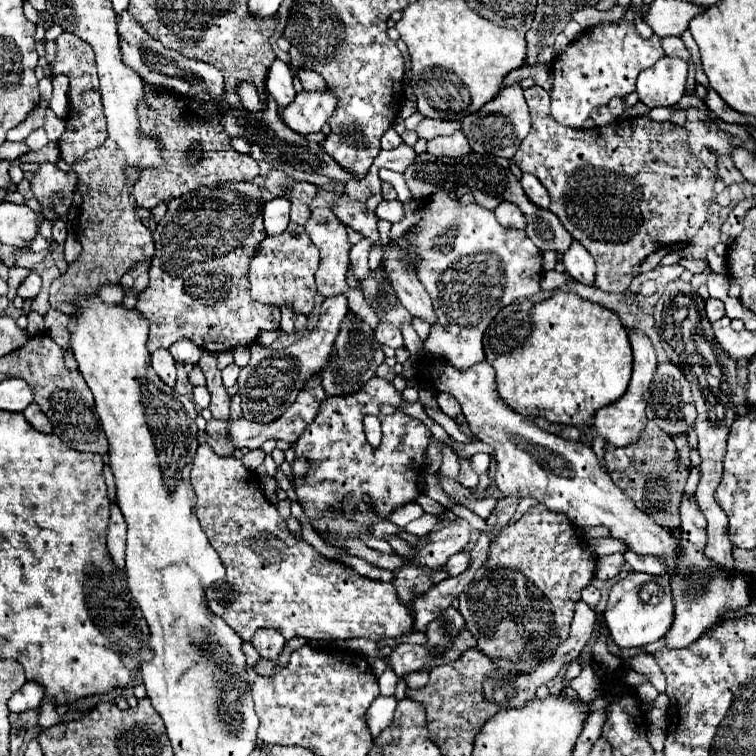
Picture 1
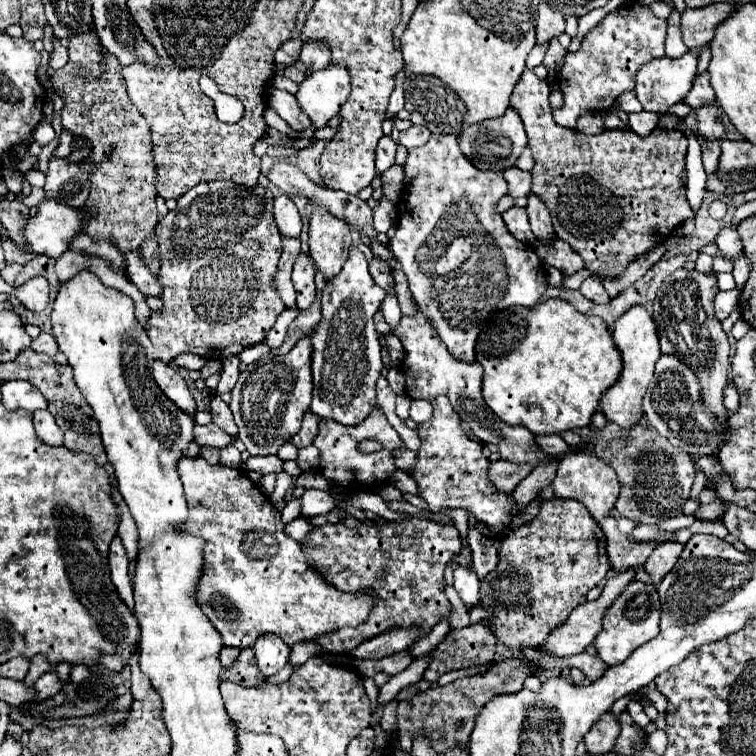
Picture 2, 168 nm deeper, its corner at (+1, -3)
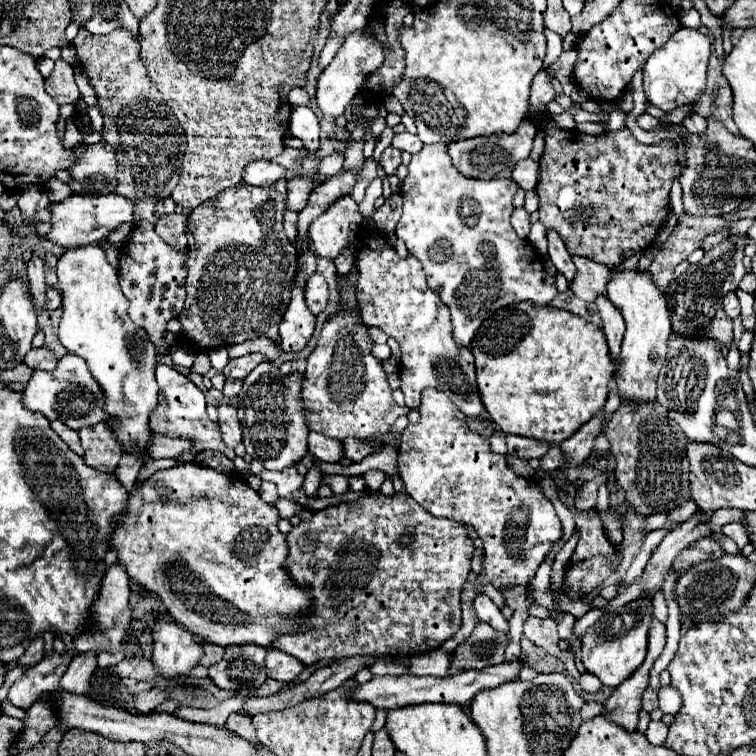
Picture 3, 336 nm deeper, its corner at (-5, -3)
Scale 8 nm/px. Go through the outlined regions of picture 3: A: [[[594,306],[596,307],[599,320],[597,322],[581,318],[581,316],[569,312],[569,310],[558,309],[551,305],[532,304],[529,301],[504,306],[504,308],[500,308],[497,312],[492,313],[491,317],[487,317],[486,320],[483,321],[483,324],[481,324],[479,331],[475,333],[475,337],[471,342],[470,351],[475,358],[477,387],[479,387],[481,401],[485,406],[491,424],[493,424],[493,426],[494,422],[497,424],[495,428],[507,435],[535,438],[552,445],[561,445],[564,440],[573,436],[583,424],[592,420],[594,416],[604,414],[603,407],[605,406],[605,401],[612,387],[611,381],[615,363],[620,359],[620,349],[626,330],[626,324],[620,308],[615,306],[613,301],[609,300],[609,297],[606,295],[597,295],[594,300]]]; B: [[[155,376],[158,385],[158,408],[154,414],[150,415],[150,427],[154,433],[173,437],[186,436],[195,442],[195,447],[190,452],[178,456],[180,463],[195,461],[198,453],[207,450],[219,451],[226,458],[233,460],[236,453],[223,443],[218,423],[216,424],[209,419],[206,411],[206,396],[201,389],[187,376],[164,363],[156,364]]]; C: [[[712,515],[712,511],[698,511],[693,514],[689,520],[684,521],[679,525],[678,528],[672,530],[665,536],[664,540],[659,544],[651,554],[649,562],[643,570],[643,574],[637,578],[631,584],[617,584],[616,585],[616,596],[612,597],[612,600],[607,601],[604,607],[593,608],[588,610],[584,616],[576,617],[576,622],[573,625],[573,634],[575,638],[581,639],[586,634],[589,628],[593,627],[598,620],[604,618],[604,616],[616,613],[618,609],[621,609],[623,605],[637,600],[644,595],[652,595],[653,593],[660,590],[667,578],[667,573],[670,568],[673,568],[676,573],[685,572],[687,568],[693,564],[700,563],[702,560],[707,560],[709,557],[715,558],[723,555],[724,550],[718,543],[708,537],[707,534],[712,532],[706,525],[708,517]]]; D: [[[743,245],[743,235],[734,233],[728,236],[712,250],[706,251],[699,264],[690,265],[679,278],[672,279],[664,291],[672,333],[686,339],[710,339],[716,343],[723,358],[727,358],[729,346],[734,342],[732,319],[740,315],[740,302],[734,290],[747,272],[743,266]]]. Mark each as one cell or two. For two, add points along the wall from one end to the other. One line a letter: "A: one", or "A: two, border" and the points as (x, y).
A: two, border (600, 321), (602, 332), (606, 338), (608, 352), (614, 363)
B: one
C: two, border (705, 537), (700, 537), (684, 549), (674, 559), (672, 567)
D: two, border (733, 291), (729, 291), (722, 298), (721, 303), (722, 309), (731, 319)

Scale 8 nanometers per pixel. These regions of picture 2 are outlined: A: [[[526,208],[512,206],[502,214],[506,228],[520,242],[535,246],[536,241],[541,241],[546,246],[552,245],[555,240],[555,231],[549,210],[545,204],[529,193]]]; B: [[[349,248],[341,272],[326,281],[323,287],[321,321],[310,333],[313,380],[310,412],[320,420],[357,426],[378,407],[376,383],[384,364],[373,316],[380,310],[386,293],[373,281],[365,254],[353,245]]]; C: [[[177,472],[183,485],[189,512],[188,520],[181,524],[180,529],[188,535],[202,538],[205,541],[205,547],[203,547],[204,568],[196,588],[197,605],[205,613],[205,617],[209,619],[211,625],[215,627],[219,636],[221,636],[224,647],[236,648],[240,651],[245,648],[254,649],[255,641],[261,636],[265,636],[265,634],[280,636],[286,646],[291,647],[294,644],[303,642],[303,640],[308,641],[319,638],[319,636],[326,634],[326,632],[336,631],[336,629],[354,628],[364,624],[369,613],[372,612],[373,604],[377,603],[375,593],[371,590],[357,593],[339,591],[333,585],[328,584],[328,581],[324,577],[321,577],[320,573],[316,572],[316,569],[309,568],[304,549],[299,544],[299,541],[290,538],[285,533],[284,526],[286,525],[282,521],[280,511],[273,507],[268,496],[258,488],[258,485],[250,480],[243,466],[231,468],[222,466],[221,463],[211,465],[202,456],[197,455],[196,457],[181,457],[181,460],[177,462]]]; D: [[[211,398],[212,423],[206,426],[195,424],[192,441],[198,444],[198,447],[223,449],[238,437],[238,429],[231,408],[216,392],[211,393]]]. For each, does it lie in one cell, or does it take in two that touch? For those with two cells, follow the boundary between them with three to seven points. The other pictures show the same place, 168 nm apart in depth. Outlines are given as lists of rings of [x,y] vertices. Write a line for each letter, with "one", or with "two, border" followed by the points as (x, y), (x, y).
A: two, border (526, 208), (530, 231), (536, 240)
B: one
C: one
D: two, border (212, 423), (220, 427), (233, 440)

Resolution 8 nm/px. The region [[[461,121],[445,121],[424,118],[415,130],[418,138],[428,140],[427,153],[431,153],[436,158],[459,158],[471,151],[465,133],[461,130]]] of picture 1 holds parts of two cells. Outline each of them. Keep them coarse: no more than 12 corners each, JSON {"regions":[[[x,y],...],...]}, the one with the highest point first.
{"regions":[[[424,118],[415,130],[431,140],[461,130],[461,121]],[[465,133],[428,140],[427,153],[459,158],[471,151]]]}

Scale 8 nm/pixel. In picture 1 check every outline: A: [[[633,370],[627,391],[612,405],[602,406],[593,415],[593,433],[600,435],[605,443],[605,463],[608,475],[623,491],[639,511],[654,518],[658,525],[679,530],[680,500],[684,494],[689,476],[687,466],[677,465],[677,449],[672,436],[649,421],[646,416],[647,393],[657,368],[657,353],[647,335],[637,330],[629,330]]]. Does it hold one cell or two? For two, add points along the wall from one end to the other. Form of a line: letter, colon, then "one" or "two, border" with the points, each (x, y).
A: two, border (648, 420), (638, 440), (624, 446), (606, 446)

